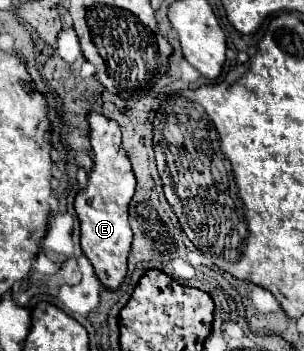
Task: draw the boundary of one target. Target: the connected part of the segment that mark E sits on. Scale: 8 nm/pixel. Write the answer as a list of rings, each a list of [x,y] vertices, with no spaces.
[[[90,113],[90,143],[94,151],[94,169],[88,177],[86,191],[76,197],[76,213],[80,219],[82,251],[90,259],[96,277],[108,291],[116,291],[128,271],[128,253],[132,245],[132,231],[128,225],[128,203],[134,197],[136,179],[130,161],[120,145],[120,129],[116,121],[106,119],[100,113]]]

